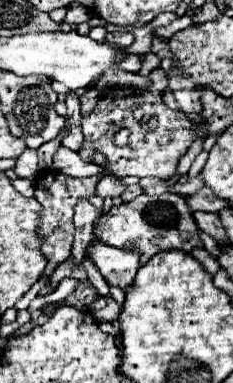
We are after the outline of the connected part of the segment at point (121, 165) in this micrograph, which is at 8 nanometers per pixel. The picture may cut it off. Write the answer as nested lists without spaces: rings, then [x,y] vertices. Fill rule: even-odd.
[[[156,69],[148,75],[150,85],[140,93],[122,87],[114,89],[110,95],[104,95],[92,113],[82,117],[82,133],[84,145],[80,149],[80,157],[90,161],[92,151],[102,151],[106,155],[106,169],[114,177],[158,177],[158,179],[172,179],[176,177],[176,165],[180,157],[190,149],[190,145],[198,139],[196,123],[192,123],[184,113],[172,111],[164,103],[164,89],[166,89],[166,73],[164,69]],[[118,129],[128,129],[130,139],[128,145],[118,149],[112,143],[112,137]]]

